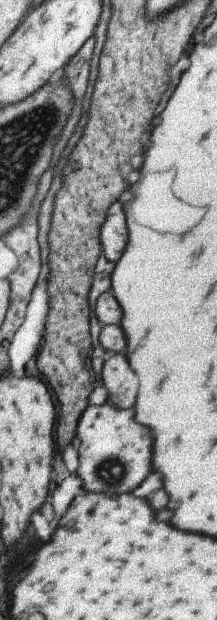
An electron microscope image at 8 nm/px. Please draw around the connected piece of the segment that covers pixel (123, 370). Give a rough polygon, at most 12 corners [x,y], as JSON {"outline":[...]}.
{"outline":[[122,353],[104,361],[101,378],[116,408],[132,408],[138,378]]}

